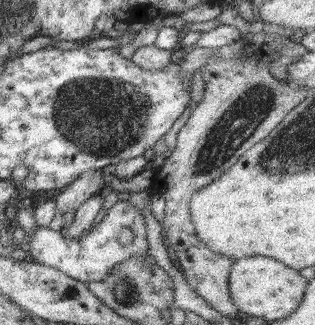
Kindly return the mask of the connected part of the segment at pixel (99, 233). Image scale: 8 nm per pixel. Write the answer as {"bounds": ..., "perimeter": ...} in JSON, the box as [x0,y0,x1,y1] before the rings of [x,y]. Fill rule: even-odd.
{"bounds":[27,200,148,284],"perimeter":[[[118,200],[107,211],[100,224],[96,225],[80,240],[64,238],[60,232],[49,227],[37,226],[27,246],[30,255],[29,259],[61,271],[64,275],[85,284],[92,283],[92,281],[104,281],[115,265],[121,264],[122,261],[128,258],[141,256],[148,251],[146,226],[145,217],[136,206],[126,200]],[[122,227],[132,229],[134,239],[130,243],[120,245],[116,235],[118,235],[119,229],[122,229]]]}

